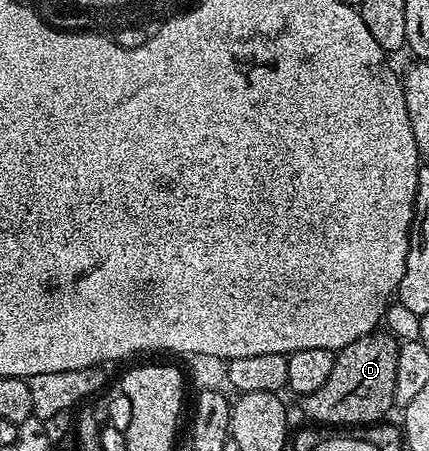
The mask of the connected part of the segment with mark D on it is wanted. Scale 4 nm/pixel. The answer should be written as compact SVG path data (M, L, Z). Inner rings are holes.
M382 333L360 336L360 340L352 340L352 344L335 353L327 382L301 399L302 410L311 423L353 428L383 421L389 415L386 413L394 406L396 356L400 342L393 333Z

